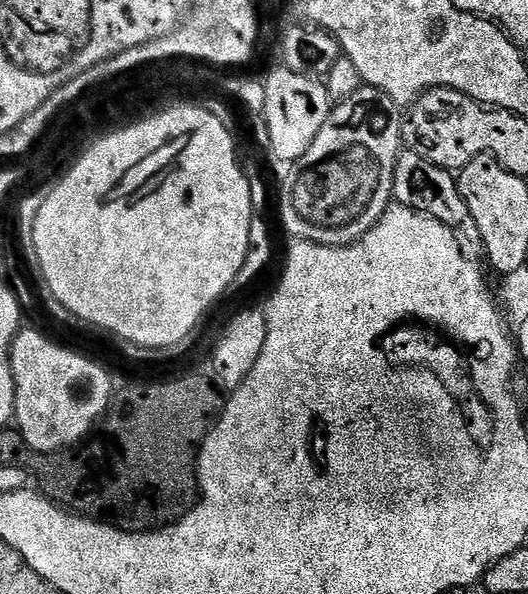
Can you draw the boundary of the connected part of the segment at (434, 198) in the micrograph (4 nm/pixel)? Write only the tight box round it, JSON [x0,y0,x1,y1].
[394,149,482,250]

